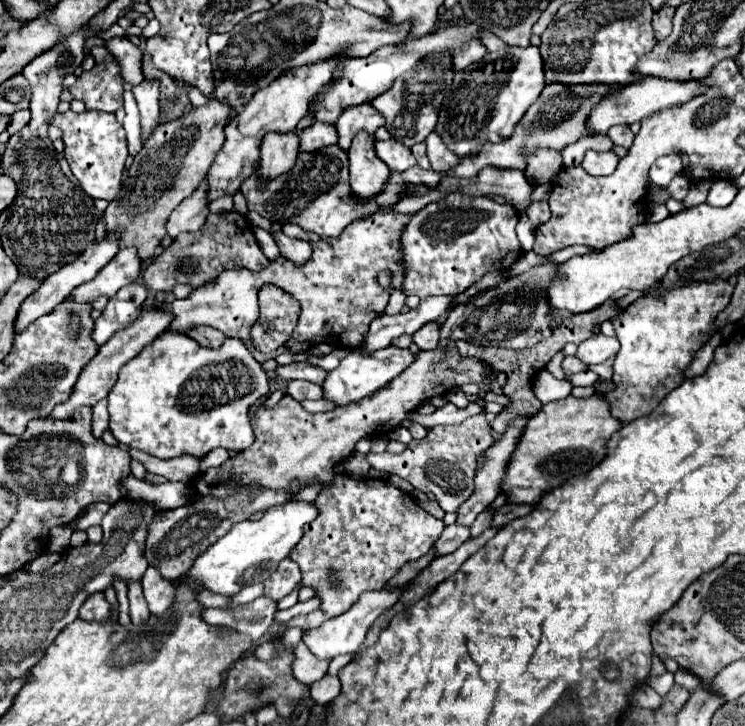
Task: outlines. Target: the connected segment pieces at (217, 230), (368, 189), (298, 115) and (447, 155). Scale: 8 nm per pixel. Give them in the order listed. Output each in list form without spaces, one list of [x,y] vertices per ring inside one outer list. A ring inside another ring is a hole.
[[[237,212],[227,214],[209,214],[205,226],[197,232],[179,234],[163,254],[155,256],[143,270],[143,282],[151,290],[173,290],[177,284],[191,284],[193,288],[201,288],[207,282],[213,282],[217,274],[229,268],[249,268],[253,272],[265,268],[269,260],[261,252],[253,228],[245,216]]]
[[[357,132],[353,144],[349,148],[351,162],[351,188],[361,198],[367,200],[381,192],[385,180],[389,178],[389,166],[377,158],[375,152],[375,136],[369,132]]]
[[[331,58],[331,60],[323,60],[323,62],[315,62],[315,64],[305,64],[305,66],[297,66],[297,68],[289,68],[285,72],[281,72],[281,76],[277,76],[267,88],[261,88],[259,92],[255,92],[255,96],[251,98],[251,102],[239,110],[239,114],[231,120],[231,124],[225,128],[225,144],[219,150],[219,154],[215,156],[207,180],[209,180],[209,200],[217,200],[225,194],[233,196],[241,182],[253,174],[255,164],[259,162],[259,148],[261,148],[261,140],[267,132],[293,132],[299,124],[299,120],[307,114],[307,108],[311,104],[311,98],[321,90],[323,84],[327,84],[333,76],[337,76],[339,72],[339,58]]]
[[[431,132],[427,136],[425,144],[427,144],[427,156],[431,160],[431,166],[437,168],[437,172],[443,172],[445,168],[453,168],[453,164],[457,164],[457,160],[459,160],[457,154],[443,144],[443,140],[437,132]]]

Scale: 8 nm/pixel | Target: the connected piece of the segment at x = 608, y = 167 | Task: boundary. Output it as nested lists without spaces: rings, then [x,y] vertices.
[[[589,150],[581,162],[581,166],[589,174],[611,174],[619,164],[619,156],[615,152],[593,152]]]

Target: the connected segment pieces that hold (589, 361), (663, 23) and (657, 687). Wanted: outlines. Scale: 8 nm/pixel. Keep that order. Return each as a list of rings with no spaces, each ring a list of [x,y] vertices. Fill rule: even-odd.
[[[591,336],[589,340],[585,340],[579,350],[575,352],[575,358],[579,358],[585,366],[593,366],[593,364],[601,364],[605,362],[609,356],[615,356],[619,352],[619,344],[617,338],[607,338],[607,336]]]
[[[663,6],[661,10],[655,12],[653,16],[653,30],[655,30],[655,40],[665,40],[671,34],[671,20],[673,20],[675,8]]]
[[[663,672],[661,676],[649,678],[647,684],[649,684],[659,696],[665,696],[665,694],[669,692],[669,686],[673,686],[673,674],[671,674],[671,672]]]

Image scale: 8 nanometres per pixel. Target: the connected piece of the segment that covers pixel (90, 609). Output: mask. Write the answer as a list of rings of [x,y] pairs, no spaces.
[[[95,592],[81,606],[79,618],[81,620],[105,620],[107,614],[109,614],[109,610],[111,610],[111,604],[105,600],[103,592]]]

